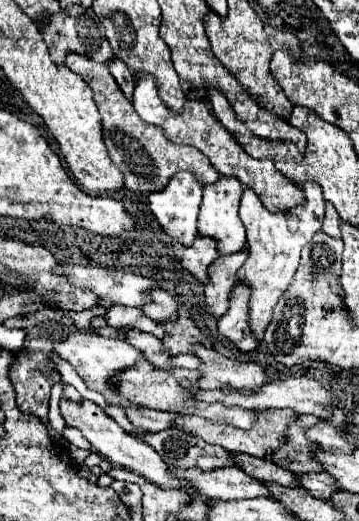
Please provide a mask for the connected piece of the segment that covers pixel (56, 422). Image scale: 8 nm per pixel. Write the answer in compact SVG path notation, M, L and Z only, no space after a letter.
M56 384L52 388L52 396L50 396L49 400L48 420L50 420L51 428L57 432L61 432L65 427L65 422L59 409L60 394L62 394L62 384Z

